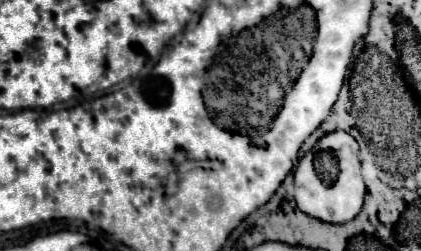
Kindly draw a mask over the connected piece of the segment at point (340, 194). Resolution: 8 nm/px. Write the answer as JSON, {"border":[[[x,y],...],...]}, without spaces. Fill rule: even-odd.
{"border":[[[336,130],[324,134],[316,142],[316,146],[310,152],[306,152],[304,158],[298,162],[294,178],[294,200],[302,212],[314,218],[340,224],[352,220],[362,208],[366,188],[360,174],[358,144],[348,132]]]}

